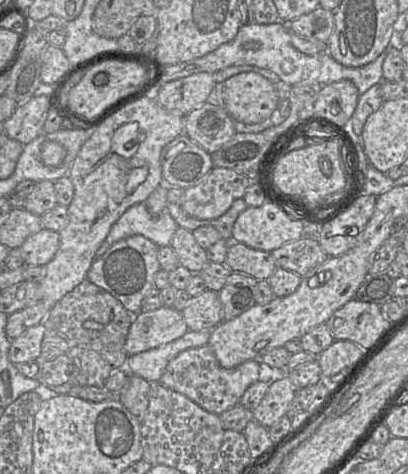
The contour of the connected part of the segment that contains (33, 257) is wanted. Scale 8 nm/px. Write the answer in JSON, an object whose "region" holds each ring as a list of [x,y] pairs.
{"region":[[[42,228],[30,235],[20,246],[26,265],[45,266],[59,247],[59,232]]]}

